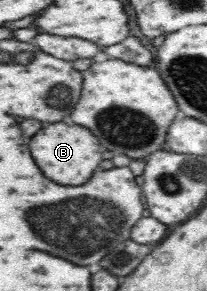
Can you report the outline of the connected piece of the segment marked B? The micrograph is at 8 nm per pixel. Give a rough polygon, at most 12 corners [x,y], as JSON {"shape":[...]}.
{"shape":[[52,123],[28,137],[40,169],[80,185],[102,162],[98,137]]}

